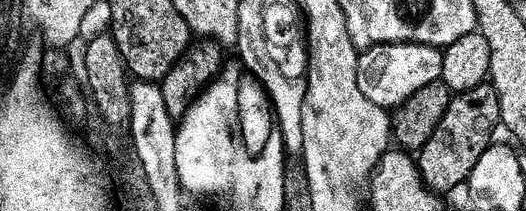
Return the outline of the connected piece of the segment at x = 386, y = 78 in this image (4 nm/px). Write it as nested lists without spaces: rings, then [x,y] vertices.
[[[403,42],[397,46],[377,44],[360,54],[358,85],[371,103],[391,111],[410,100],[414,92],[422,92],[422,88],[441,81],[443,59],[444,50],[435,46],[419,46],[413,42]]]

